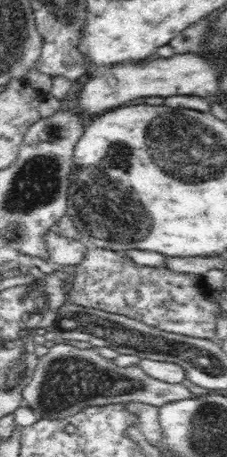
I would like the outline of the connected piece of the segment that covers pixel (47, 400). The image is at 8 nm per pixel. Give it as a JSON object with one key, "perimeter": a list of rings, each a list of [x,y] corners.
{"perimeter":[[[65,341],[54,344],[46,355],[40,356],[33,380],[22,390],[23,406],[30,407],[40,419],[66,419],[86,407],[98,405],[147,404],[158,409],[174,401],[196,399],[181,383],[166,383],[150,377],[139,365],[118,367],[95,350],[80,349]]]}

